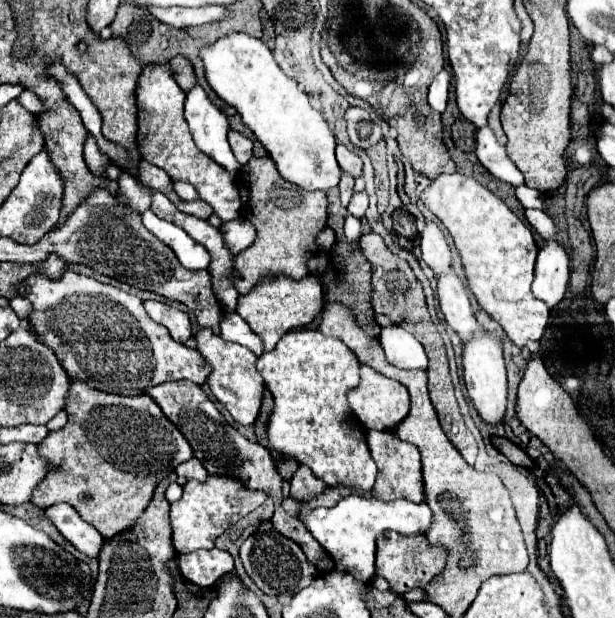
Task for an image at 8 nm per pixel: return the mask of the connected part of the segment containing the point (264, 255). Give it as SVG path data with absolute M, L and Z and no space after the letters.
M250 158L248 164L240 168L236 180L242 196L242 216L250 220L258 232L254 244L236 256L238 276L234 288L238 294L244 296L256 284L276 276L292 280L306 278L310 274L308 260L320 252L316 236L326 228L326 194L308 192L286 182L270 158Z

